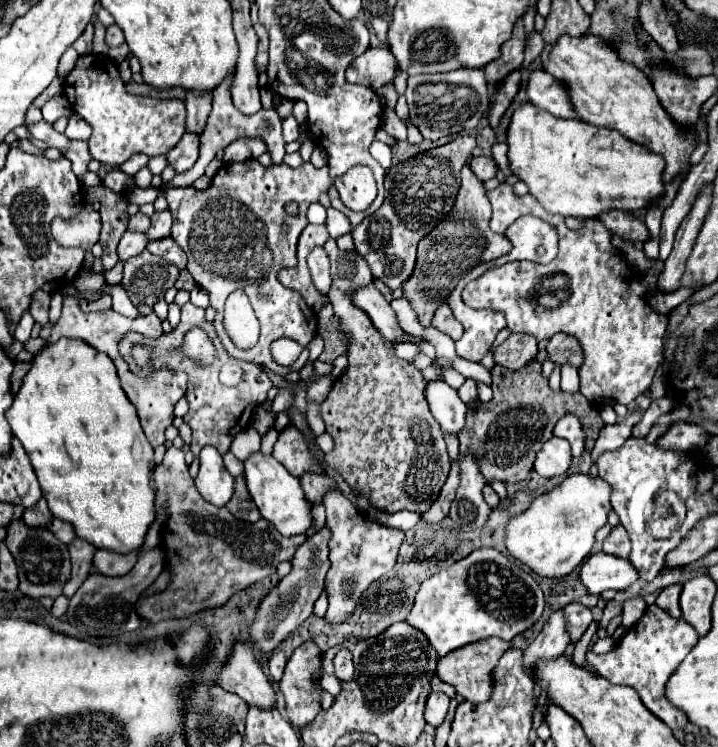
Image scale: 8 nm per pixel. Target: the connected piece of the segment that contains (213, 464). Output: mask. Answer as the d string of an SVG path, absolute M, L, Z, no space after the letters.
M204 448L200 452L200 472L196 476L196 488L202 498L214 506L226 506L234 494L234 478L224 468L220 452L216 448Z

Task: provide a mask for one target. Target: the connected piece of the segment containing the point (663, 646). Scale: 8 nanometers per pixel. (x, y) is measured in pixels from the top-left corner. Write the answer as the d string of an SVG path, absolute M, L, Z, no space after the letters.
M652 604L648 606L642 620L638 620L636 626L630 628L626 636L616 642L608 654L598 656L588 650L586 658L608 682L634 688L640 694L644 706L674 730L684 728L688 724L688 718L678 706L670 704L670 700L666 698L666 682L670 680L672 672L676 672L680 662L688 656L688 652L696 646L698 638L698 632L688 622L684 622L682 618L672 618L668 612Z

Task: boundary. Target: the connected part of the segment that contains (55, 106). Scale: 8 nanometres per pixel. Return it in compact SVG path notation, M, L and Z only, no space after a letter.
M64 94L52 96L52 98L44 104L44 108L42 108L44 120L50 122L50 124L54 124L54 122L56 122L58 118L62 118L62 116L68 116L68 112L72 112L72 108L70 108L70 104L66 102L66 96L64 96Z

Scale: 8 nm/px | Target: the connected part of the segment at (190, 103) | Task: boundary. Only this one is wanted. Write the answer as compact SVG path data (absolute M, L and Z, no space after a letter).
M190 92L186 94L186 132L200 134L204 130L212 104L210 96L210 92L208 96L192 96Z

